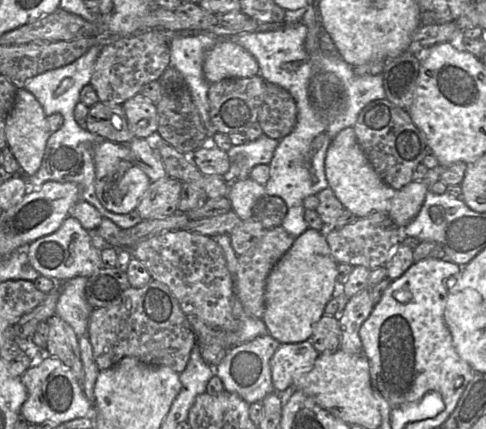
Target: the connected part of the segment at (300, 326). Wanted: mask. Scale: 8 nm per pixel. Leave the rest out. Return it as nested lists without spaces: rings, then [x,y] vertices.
[[[309,227],[295,239],[267,277],[262,320],[269,334],[280,344],[309,340],[333,297],[337,275],[338,262],[331,253],[326,237]]]

